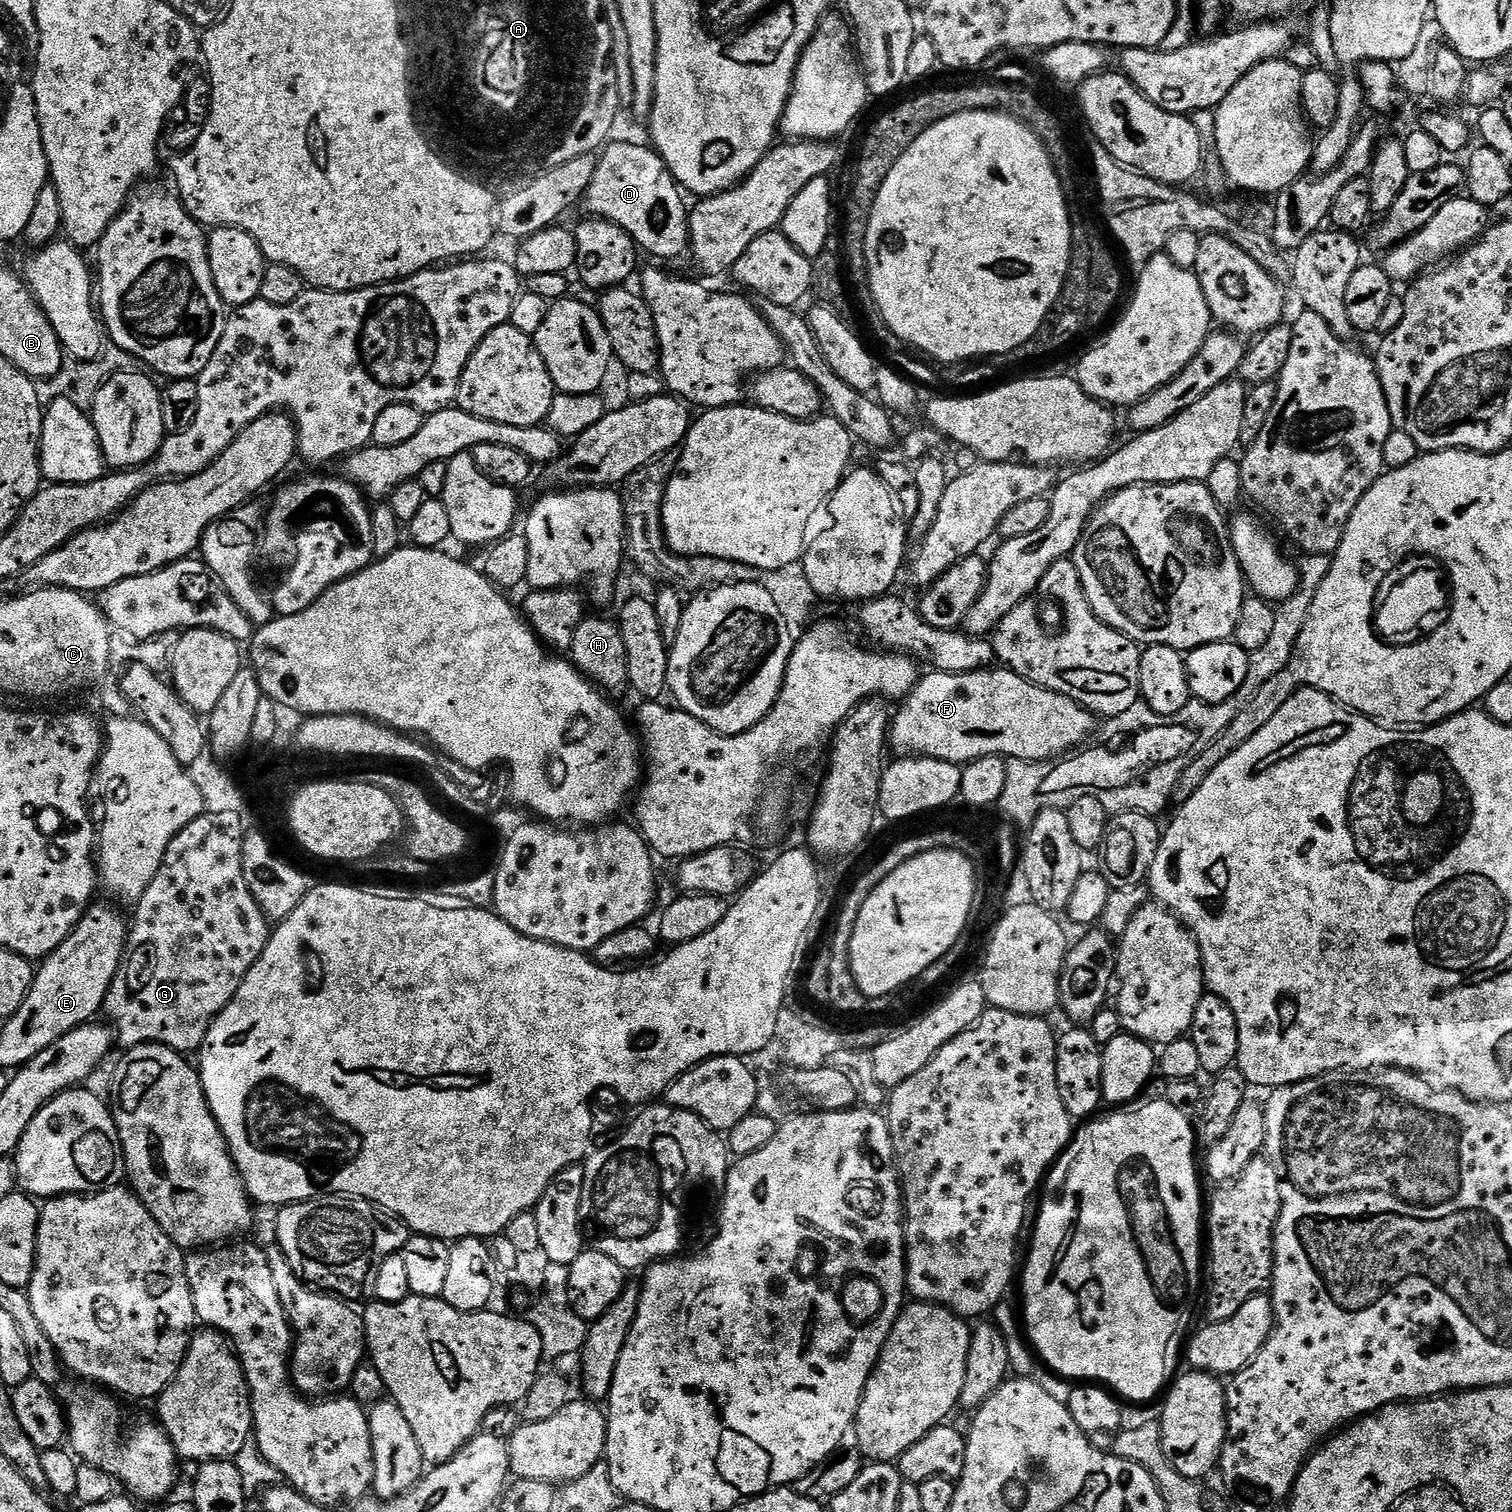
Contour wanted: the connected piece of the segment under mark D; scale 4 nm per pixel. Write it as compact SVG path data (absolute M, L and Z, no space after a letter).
M620 140L617 144L609 143L599 153L594 182L586 190L582 204L588 207L587 215L592 218L609 220L618 225L636 243L637 249L649 252L660 260L676 260L680 255L689 251L688 243L688 218L689 205L684 205L685 193L682 191L666 162L656 153L655 148L644 144L631 144L628 140Z

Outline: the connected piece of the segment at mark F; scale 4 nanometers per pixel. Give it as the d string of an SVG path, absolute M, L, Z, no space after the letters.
M932 670L929 671L929 676L921 675L911 692L903 697L899 705L900 713L897 716L895 713L891 721L891 747L893 749L896 747L898 750L896 752L900 754L915 754L917 757L945 760L961 766L987 756L1048 762L1051 756L1060 758L1079 749L1084 744L1083 740L1095 730L1098 723L1097 717L1076 700L1052 692L1049 688L1040 688L1036 684L1031 684L1016 672L996 671L938 672Z

